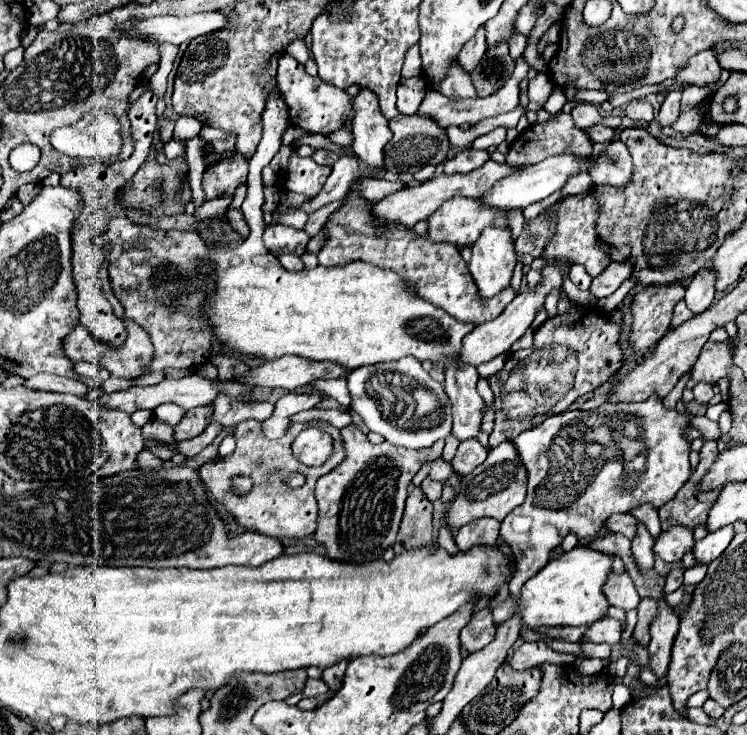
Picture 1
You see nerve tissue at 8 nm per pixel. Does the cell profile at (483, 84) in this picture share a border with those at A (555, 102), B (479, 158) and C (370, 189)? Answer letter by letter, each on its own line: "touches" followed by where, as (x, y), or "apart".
A: apart
B: apart
C: apart

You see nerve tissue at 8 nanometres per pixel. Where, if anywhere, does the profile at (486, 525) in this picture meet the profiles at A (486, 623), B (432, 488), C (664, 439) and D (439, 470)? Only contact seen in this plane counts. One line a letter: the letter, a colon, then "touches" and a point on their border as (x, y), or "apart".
A: apart
B: apart
C: touches (498, 531)
D: apart

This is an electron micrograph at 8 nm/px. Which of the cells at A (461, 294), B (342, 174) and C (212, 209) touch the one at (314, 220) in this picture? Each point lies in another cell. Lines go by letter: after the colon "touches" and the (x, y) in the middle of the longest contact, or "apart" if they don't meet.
A: touches (332, 213)
B: touches (326, 204)
C: apart

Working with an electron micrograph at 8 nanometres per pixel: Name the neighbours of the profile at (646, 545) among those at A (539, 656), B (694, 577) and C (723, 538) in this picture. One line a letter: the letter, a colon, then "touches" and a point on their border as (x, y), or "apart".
A: apart
B: apart
C: apart

